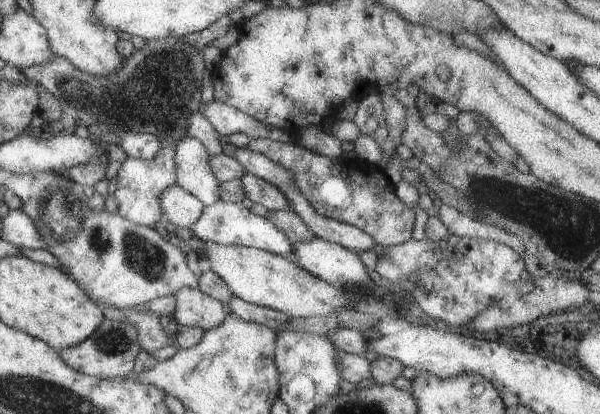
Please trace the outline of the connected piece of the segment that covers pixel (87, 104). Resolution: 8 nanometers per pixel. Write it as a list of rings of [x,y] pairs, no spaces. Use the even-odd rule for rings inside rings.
[[[162,37],[146,41],[139,50],[126,58],[123,65],[116,73],[106,77],[92,77],[77,69],[64,57],[54,55],[42,64],[18,69],[22,76],[29,81],[42,85],[58,101],[61,112],[66,120],[75,126],[87,127],[92,123],[114,124],[120,128],[120,133],[130,131],[135,133],[148,133],[156,138],[168,135],[176,146],[180,137],[184,137],[184,129],[187,125],[187,116],[199,110],[200,88],[202,88],[202,72],[204,62],[201,50],[190,46],[181,40],[182,37]]]

